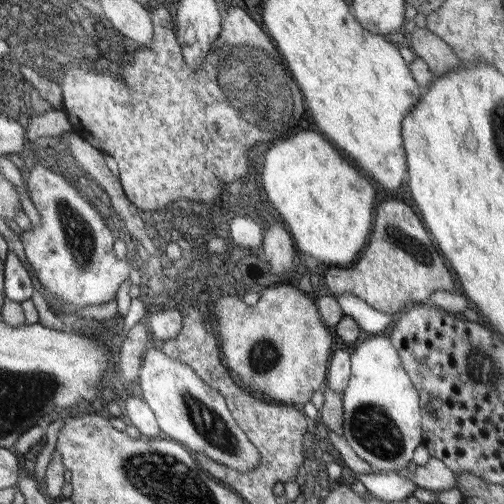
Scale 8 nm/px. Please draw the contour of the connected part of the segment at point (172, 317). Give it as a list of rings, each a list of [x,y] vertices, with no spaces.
[[[162,307],[160,311],[150,311],[145,323],[152,339],[166,341],[179,335],[183,327],[180,308]]]

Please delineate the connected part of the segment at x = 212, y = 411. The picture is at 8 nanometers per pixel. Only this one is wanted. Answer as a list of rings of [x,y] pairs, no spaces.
[[[150,346],[146,349],[139,379],[142,401],[152,409],[164,437],[182,443],[190,452],[200,452],[210,460],[240,473],[262,461],[258,448],[248,441],[231,416],[225,399],[218,390],[203,382],[188,364],[169,358]]]

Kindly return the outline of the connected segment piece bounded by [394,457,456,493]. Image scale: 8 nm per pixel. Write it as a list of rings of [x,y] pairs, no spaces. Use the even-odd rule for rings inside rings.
[[[430,457],[426,466],[417,465],[414,474],[409,468],[394,470],[398,475],[410,477],[419,488],[428,489],[438,493],[447,489],[455,489],[456,475],[446,465],[437,458]]]

